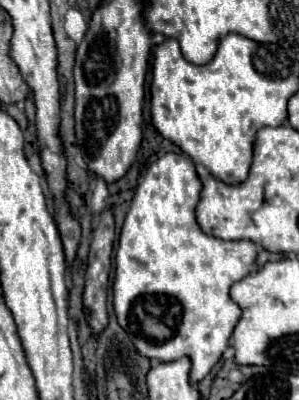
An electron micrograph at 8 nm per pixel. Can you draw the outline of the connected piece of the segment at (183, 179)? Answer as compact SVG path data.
M169 152L149 166L145 178L135 190L131 208L121 228L113 280L115 316L119 326L131 338L135 350L141 356L159 362L173 362L183 356L191 358L191 384L201 382L229 346L231 332L241 316L239 306L229 298L229 286L249 274L257 256L255 244L251 240L227 242L201 232L195 220L199 192L201 180L191 160L183 154Z

